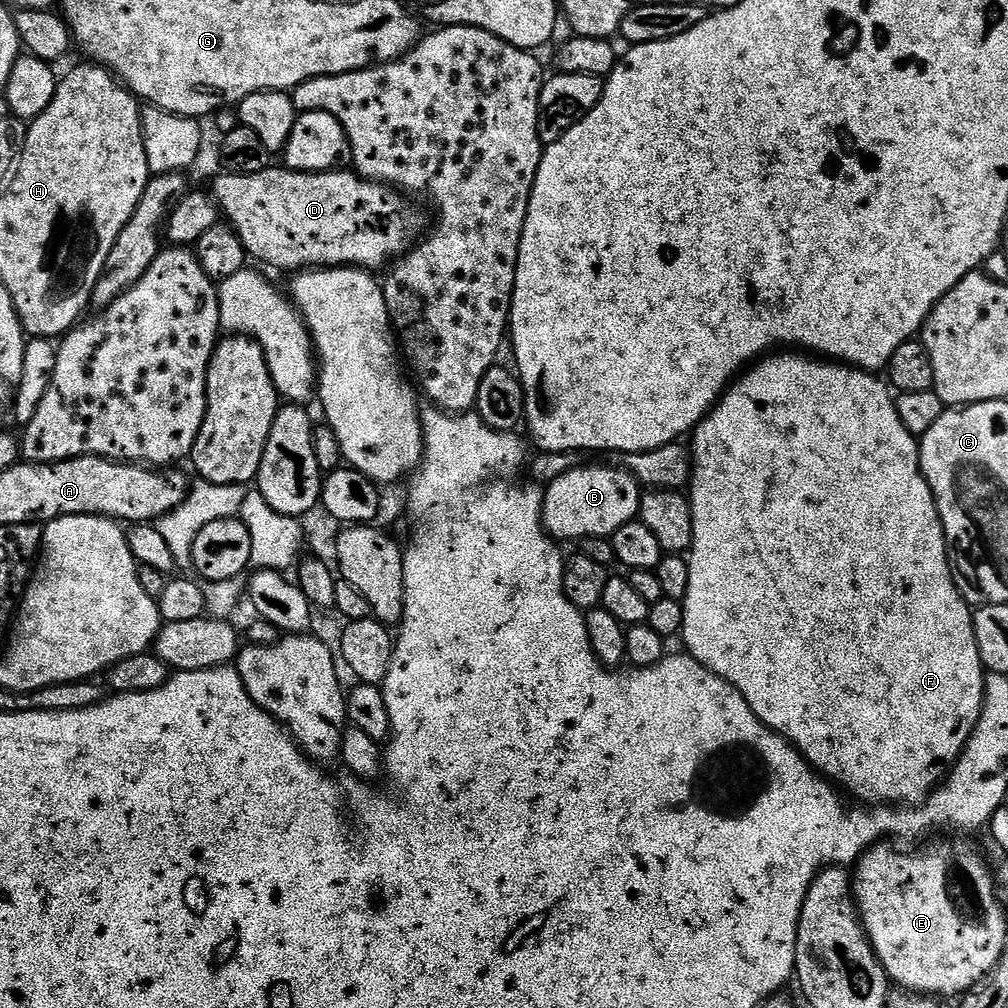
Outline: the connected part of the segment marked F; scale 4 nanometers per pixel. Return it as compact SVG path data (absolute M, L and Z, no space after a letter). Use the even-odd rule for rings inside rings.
M792 354L796 356L778 356L774 360L774 369L770 370L765 362L756 362L743 373L742 378L737 378L728 385L727 392L721 396L720 401L713 406L712 411L696 425L691 433L690 455L692 457L692 474L690 487L687 489L688 505L692 511L692 546L686 553L688 569L690 570L690 582L686 586L686 594L682 601L684 606L684 630L682 641L686 647L687 655L692 656L706 670L718 674L730 686L734 686L746 698L750 710L764 725L780 736L784 737L789 744L795 746L800 755L819 772L825 780L839 786L849 797L857 796L865 800L868 806L915 806L921 805L928 799L941 781L947 777L952 766L960 756L960 752L967 746L971 738L975 724L982 712L984 702L984 684L986 669L980 661L978 654L978 642L974 638L974 615L973 609L964 601L964 596L958 590L958 586L952 577L952 571L948 565L948 547L944 537L944 527L938 514L938 506L926 478L920 472L920 445L917 437L902 426L902 418L898 418L898 410L893 393L889 385L879 375L865 372L862 368L833 362L827 358L813 358L808 354ZM746 383L756 384L756 402L748 405L741 411L746 402Z

